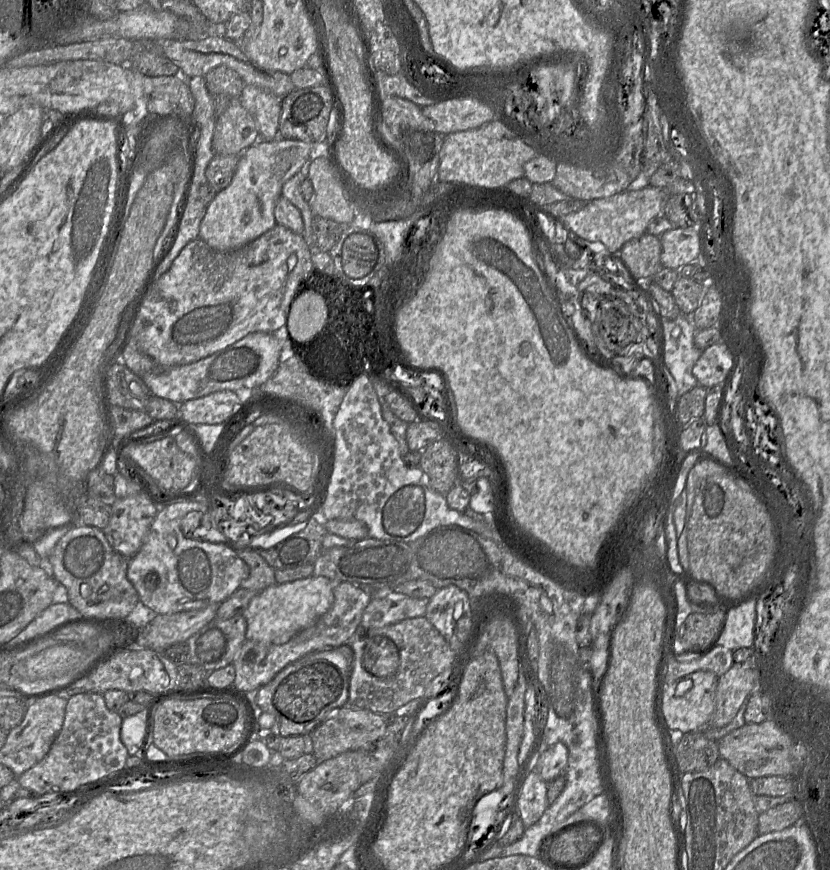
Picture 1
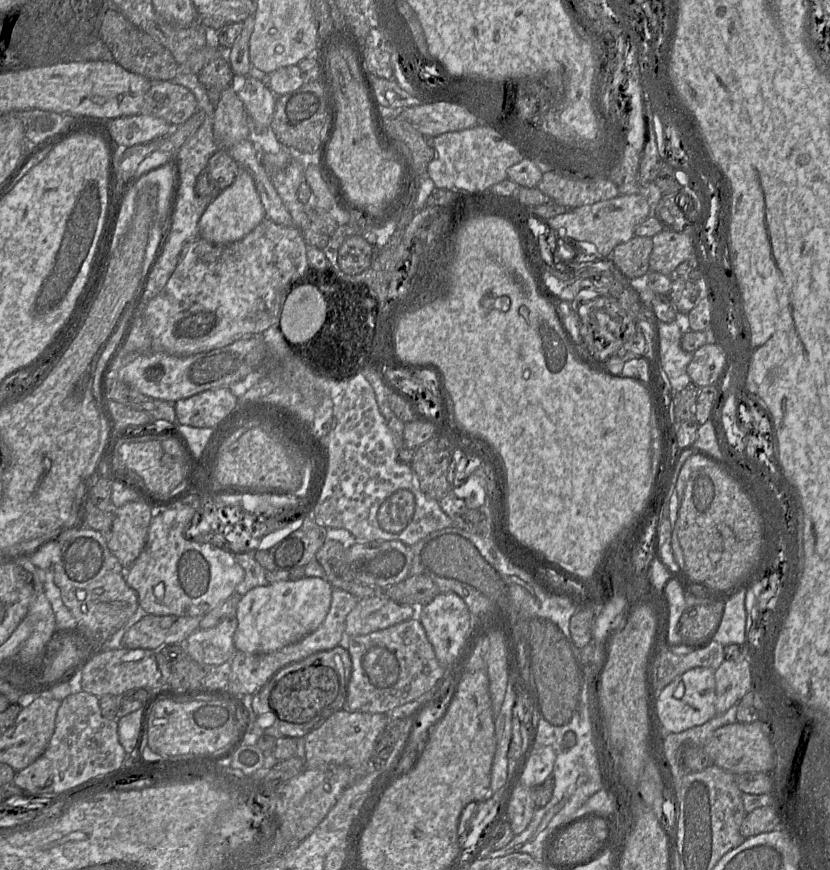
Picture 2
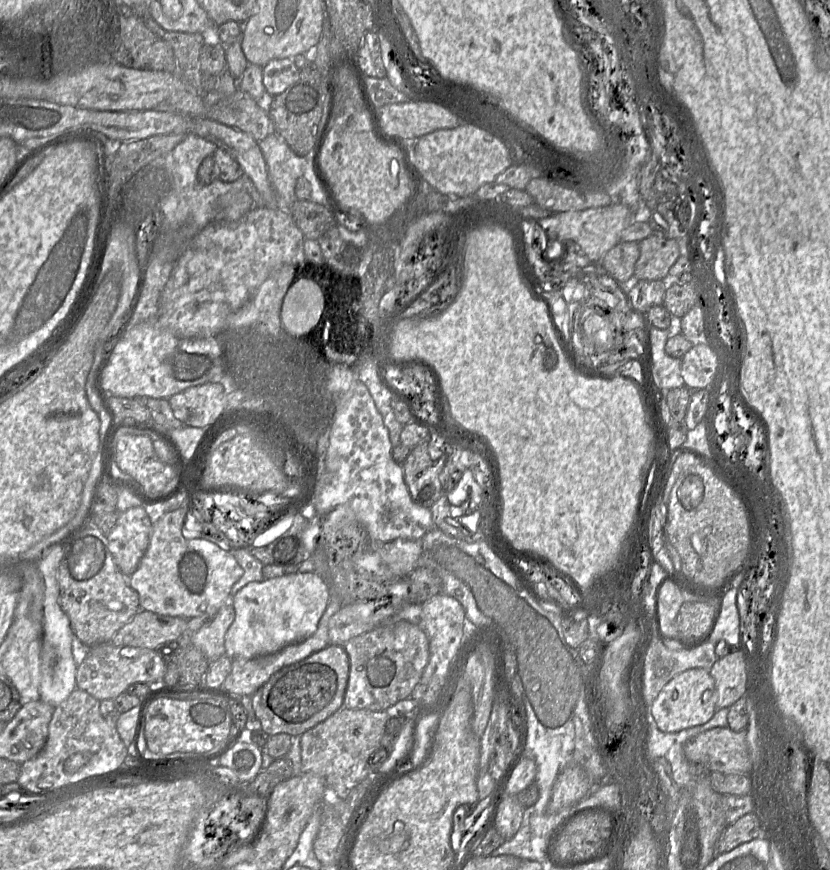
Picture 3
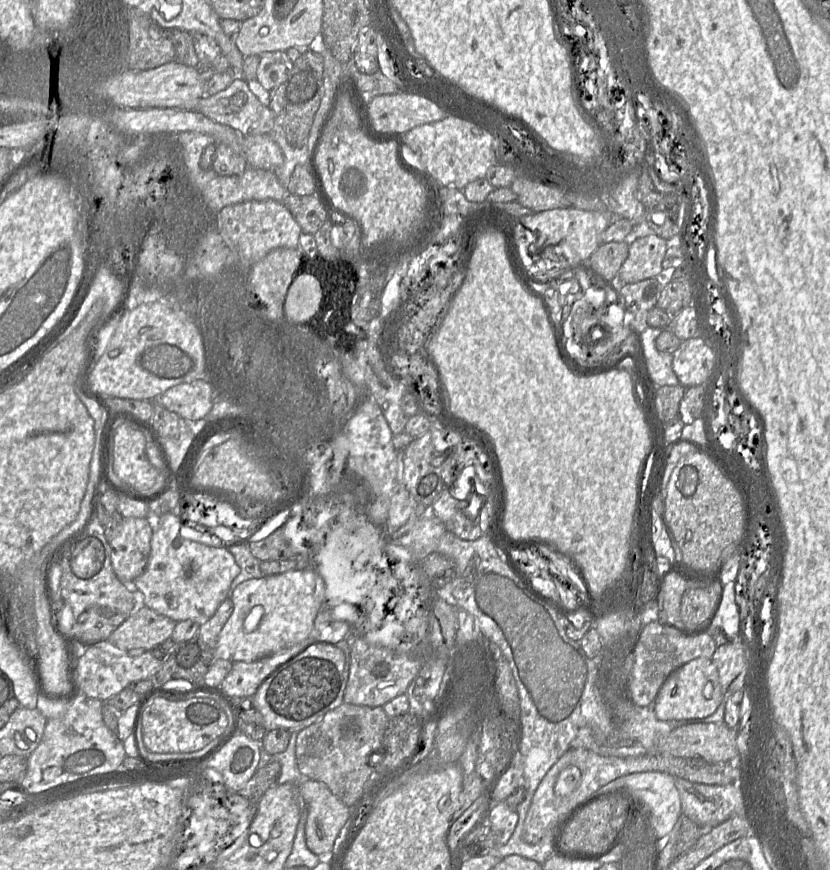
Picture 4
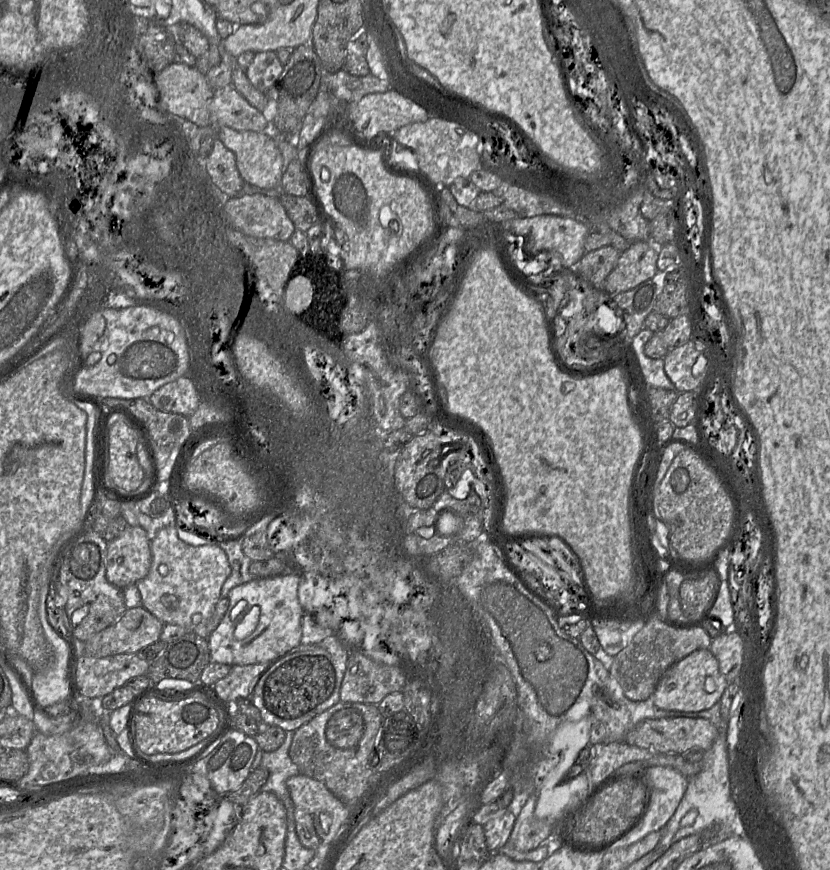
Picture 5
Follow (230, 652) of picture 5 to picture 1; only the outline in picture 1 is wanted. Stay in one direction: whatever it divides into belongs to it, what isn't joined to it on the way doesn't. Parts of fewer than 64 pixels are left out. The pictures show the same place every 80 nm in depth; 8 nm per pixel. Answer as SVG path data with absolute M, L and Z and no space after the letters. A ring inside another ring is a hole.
M310 576L283 584L275 584L252 598L243 612L247 622L246 640L281 645L312 627L334 602L334 582L323 576Z

